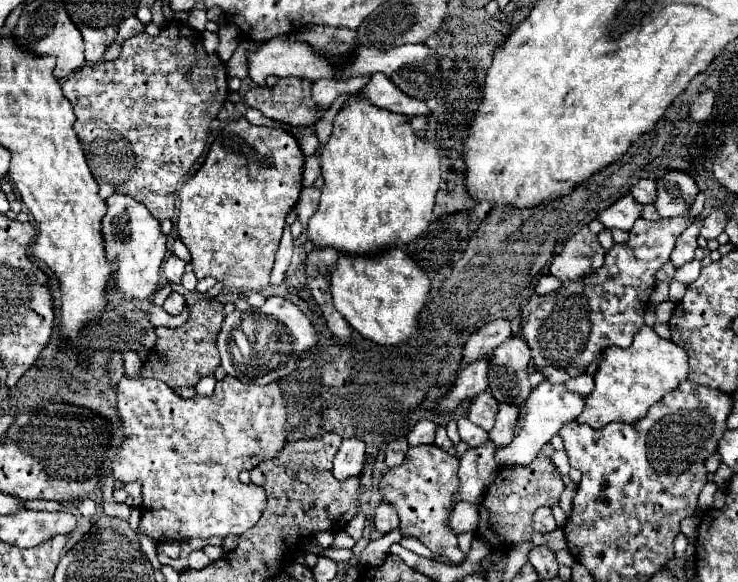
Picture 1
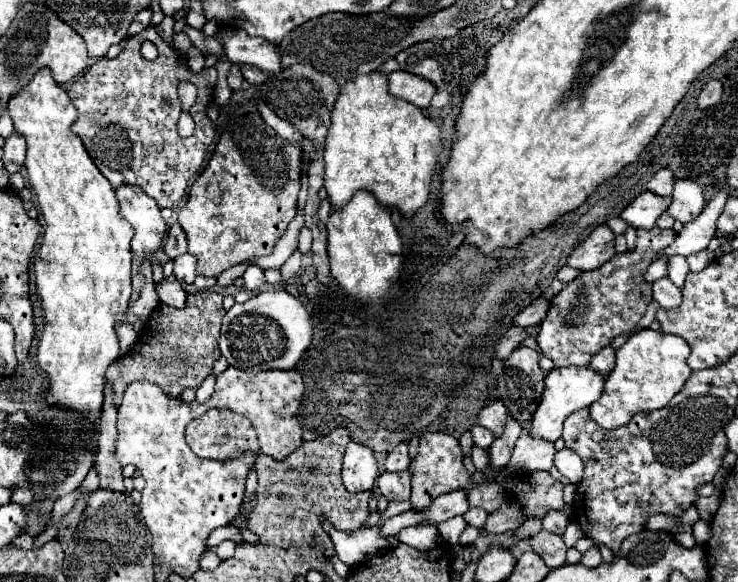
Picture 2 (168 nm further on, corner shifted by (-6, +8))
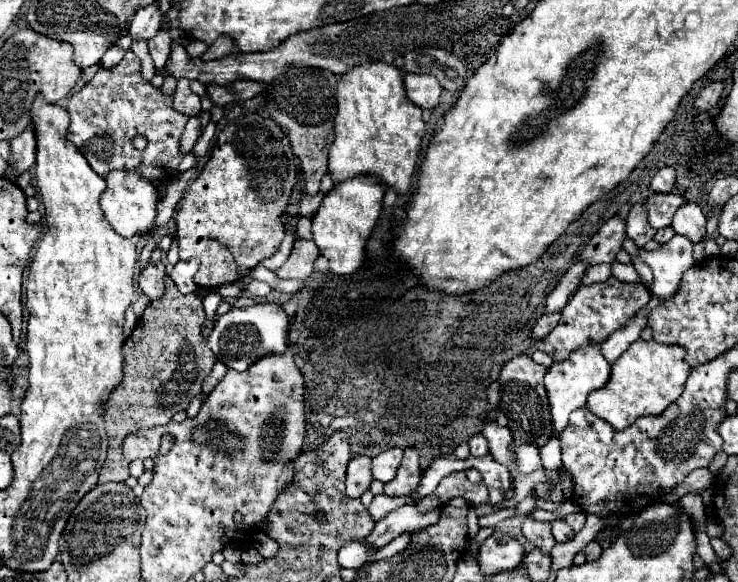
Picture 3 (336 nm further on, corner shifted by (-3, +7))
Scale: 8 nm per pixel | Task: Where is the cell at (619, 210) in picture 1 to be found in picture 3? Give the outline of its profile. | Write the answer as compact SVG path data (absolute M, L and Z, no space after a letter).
M655 193L655 195L651 195L651 197L645 201L647 213L649 213L649 223L651 223L655 229L669 227L675 211L677 211L683 203L685 203L685 199L683 199L681 195L677 195L677 193L667 193L667 195Z

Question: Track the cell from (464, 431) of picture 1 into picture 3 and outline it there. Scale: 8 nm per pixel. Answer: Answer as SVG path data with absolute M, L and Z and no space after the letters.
M475 435L469 439L469 447L471 447L471 455L473 457L483 457L489 453L489 447L487 447L487 441L483 435Z

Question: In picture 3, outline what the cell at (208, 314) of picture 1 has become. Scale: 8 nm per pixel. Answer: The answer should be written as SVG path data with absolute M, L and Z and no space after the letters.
M165 275L165 295L161 299L155 299L149 303L149 307L143 311L143 315L137 321L135 331L127 337L123 345L125 355L125 379L123 385L111 395L111 399L105 405L105 429L109 437L109 453L107 461L103 465L103 473L99 473L99 483L107 481L125 481L129 477L129 461L123 457L123 439L131 433L137 433L139 429L149 429L157 425L167 425L177 411L185 411L189 407L189 401L201 393L201 383L209 375L211 367L215 365L215 355L211 349L207 349L207 341L201 337L201 327L205 323L205 311L203 301L197 299L197 295L181 295L175 289L175 283Z

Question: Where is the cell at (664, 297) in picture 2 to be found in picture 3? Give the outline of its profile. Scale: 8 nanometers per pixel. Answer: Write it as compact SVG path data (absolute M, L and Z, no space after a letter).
M675 235L671 241L659 245L655 251L643 251L641 259L653 271L653 287L651 293L661 301L669 301L681 281L681 275L695 265L693 259L693 243L683 235Z

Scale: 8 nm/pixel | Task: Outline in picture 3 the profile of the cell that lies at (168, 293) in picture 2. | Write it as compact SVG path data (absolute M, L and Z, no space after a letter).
M161 261L157 263L147 263L141 273L139 273L139 287L141 291L153 301L155 297L161 297L165 293L165 285L163 285L163 277L165 277L165 265Z

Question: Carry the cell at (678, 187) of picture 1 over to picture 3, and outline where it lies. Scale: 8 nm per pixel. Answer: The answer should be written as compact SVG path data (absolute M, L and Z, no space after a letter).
M685 203L673 217L671 227L675 229L675 233L685 235L691 243L699 243L705 237L705 225L707 225L707 217L703 215L701 207L695 203Z

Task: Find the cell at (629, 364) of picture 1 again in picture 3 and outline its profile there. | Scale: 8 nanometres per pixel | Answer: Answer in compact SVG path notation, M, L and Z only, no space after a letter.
M635 341L615 363L611 381L589 395L587 409L597 417L605 419L613 429L623 431L633 425L639 417L661 415L671 403L675 403L691 373L691 367L683 359L685 349L681 345L661 345L657 341Z

